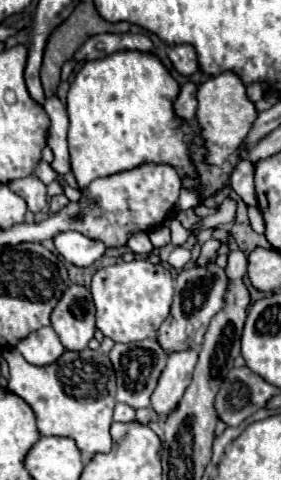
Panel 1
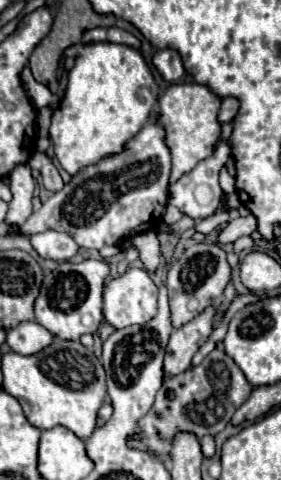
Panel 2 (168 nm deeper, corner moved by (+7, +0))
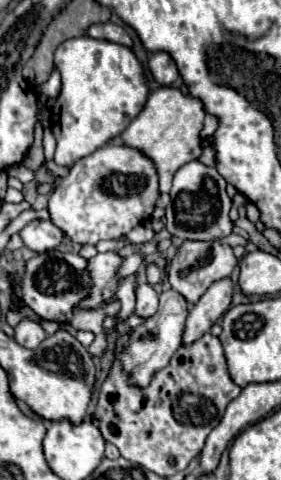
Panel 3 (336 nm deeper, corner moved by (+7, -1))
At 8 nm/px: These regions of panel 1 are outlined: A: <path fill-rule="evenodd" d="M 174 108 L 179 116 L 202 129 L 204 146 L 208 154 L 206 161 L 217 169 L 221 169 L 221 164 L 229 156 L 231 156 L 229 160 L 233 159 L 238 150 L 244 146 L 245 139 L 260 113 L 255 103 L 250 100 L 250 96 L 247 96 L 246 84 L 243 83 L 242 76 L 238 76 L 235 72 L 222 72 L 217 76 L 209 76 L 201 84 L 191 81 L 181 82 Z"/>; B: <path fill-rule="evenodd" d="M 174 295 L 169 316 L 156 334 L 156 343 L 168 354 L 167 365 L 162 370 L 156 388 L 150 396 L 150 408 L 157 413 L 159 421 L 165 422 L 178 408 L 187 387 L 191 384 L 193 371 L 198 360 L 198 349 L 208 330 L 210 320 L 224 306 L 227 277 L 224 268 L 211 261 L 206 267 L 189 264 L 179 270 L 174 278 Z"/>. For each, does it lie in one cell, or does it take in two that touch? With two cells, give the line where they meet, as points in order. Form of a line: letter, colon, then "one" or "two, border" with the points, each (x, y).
A: two, border (198, 84), (195, 92), (197, 102), (195, 122)
B: two, border (196, 350), (173, 351), (168, 355)

